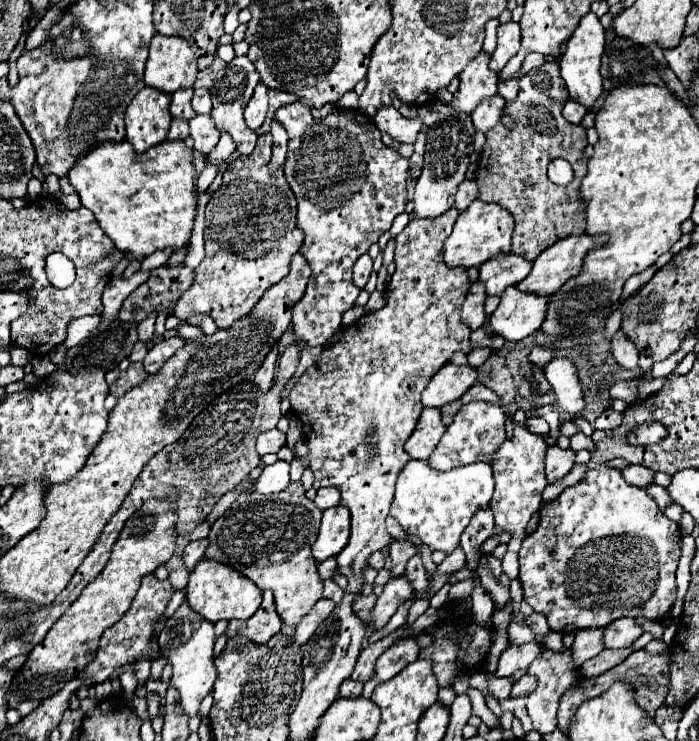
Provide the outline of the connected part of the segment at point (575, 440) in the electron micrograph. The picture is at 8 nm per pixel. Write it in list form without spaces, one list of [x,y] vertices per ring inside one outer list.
[[[579,433],[579,435],[575,435],[575,437],[571,437],[571,449],[573,451],[581,451],[581,449],[587,449],[587,451],[595,451],[595,443],[593,443],[593,439],[589,439],[589,437],[585,437],[583,433]]]

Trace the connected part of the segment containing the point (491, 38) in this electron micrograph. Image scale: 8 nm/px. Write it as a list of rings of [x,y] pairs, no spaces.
[[[491,19],[485,27],[485,43],[483,43],[485,53],[493,53],[497,47],[497,27],[499,27],[499,19]]]

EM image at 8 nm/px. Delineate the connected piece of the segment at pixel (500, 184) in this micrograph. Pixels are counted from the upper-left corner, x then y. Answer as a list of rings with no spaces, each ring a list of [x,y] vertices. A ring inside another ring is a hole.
[[[547,61],[541,67],[529,71],[519,79],[519,95],[515,101],[505,105],[507,115],[513,119],[513,127],[503,127],[503,123],[497,123],[491,131],[487,131],[487,141],[479,159],[479,167],[485,169],[487,173],[477,173],[477,183],[479,183],[479,199],[487,203],[497,203],[505,207],[513,219],[515,219],[515,233],[513,233],[513,253],[521,255],[529,261],[535,261],[541,251],[551,247],[563,237],[585,233],[585,203],[583,197],[579,195],[581,179],[587,171],[587,157],[585,157],[585,147],[587,147],[587,135],[583,125],[573,125],[567,123],[561,115],[563,103],[567,103],[567,87],[563,83],[563,77],[559,73],[559,63],[557,61]],[[553,159],[567,159],[575,171],[573,183],[567,187],[559,187],[547,179],[547,165]]]

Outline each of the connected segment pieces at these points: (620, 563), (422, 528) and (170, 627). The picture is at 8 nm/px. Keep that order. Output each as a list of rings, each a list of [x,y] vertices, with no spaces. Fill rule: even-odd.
[[[601,465],[597,469],[589,469],[583,479],[575,485],[569,487],[561,493],[559,499],[555,499],[553,503],[545,505],[539,511],[539,527],[535,533],[527,535],[523,541],[523,547],[519,551],[519,565],[521,565],[521,573],[519,573],[519,581],[523,585],[525,591],[525,601],[533,607],[535,613],[543,613],[547,617],[547,623],[553,631],[559,633],[575,633],[579,629],[593,629],[593,627],[607,627],[611,621],[621,619],[621,617],[645,617],[651,621],[659,621],[663,619],[669,609],[673,607],[675,601],[675,571],[677,571],[677,563],[681,557],[681,547],[679,547],[679,539],[681,539],[681,531],[679,525],[675,521],[671,521],[669,517],[665,517],[665,513],[661,511],[661,507],[655,503],[655,499],[645,491],[639,489],[635,485],[629,485],[619,469],[613,469],[611,465]]]
[[[411,459],[399,473],[391,515],[409,537],[421,539],[431,551],[453,553],[459,537],[479,509],[487,509],[493,495],[493,473],[489,463],[473,463],[451,471],[435,471],[427,461]]]
[[[183,603],[175,611],[175,615],[167,621],[165,629],[159,635],[161,653],[165,653],[165,657],[173,663],[173,677],[171,677],[169,685],[173,685],[179,691],[181,705],[189,717],[197,715],[199,703],[213,689],[213,683],[217,679],[217,671],[215,671],[215,663],[213,663],[215,639],[217,639],[215,625],[211,621],[199,617],[187,603]]]

